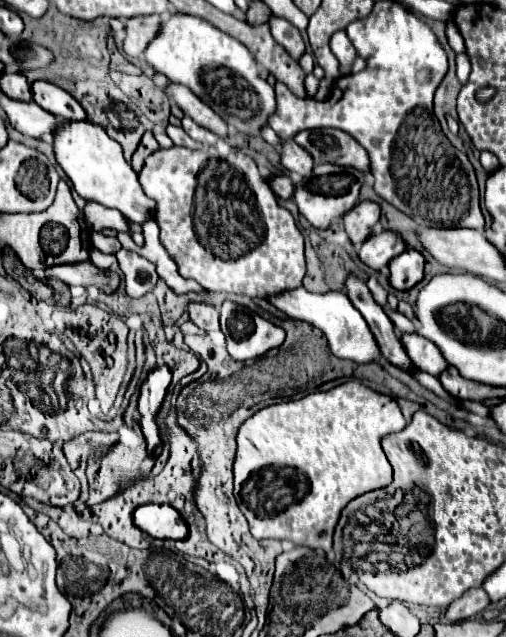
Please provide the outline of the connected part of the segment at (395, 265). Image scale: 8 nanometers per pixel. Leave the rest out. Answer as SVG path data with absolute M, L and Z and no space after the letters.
M408 249L390 261L390 283L398 291L414 287L424 277L424 255L416 249Z

